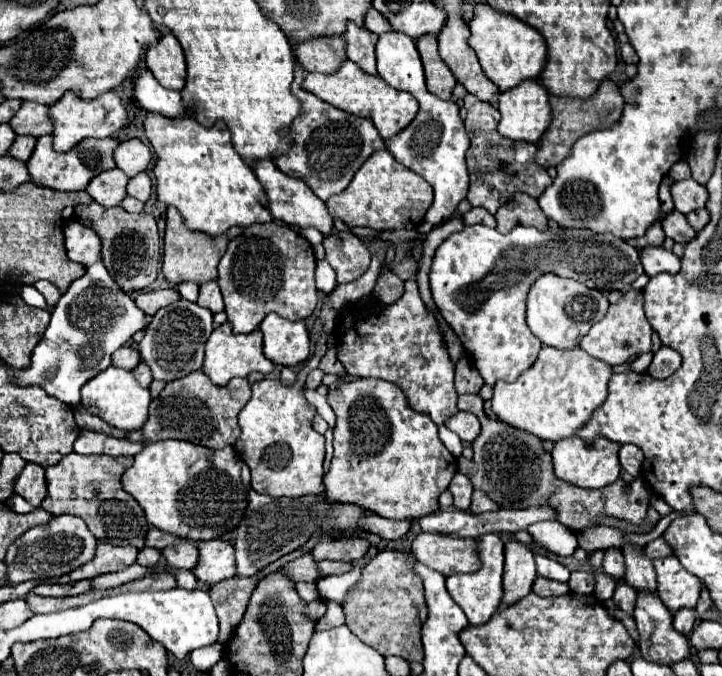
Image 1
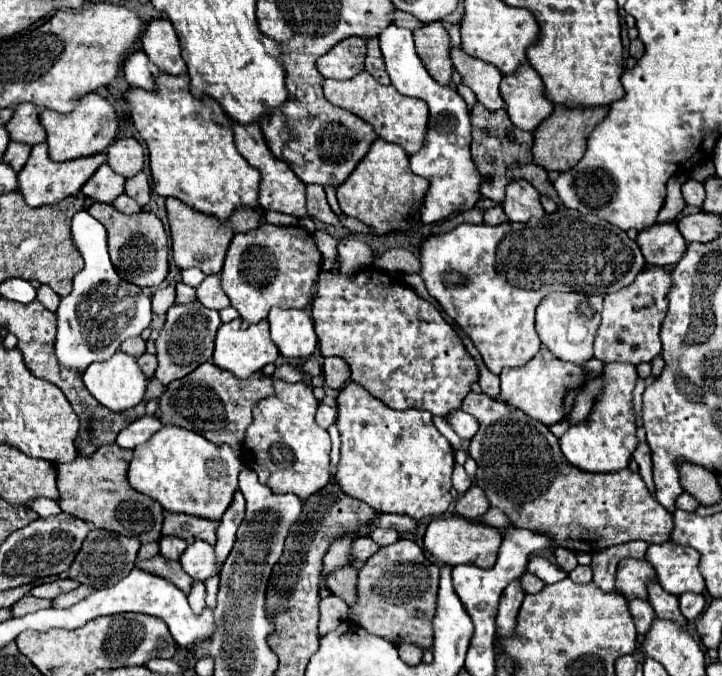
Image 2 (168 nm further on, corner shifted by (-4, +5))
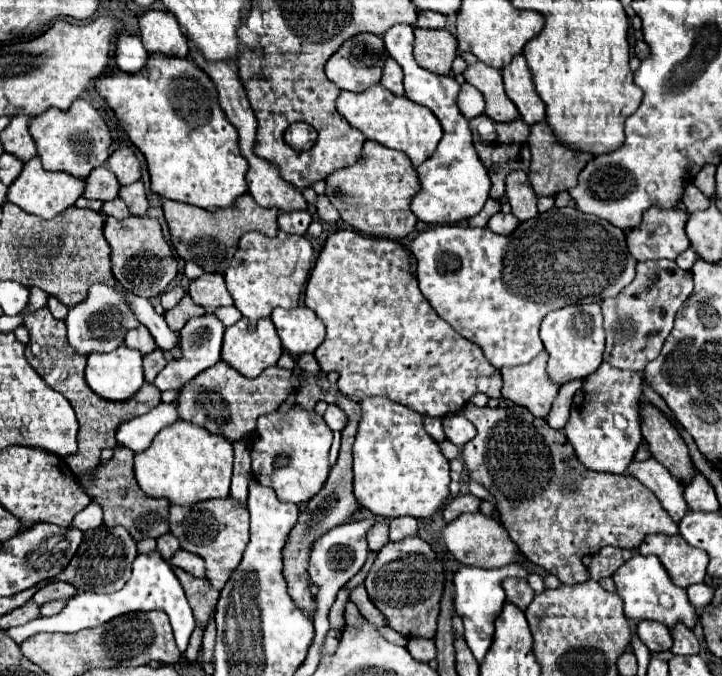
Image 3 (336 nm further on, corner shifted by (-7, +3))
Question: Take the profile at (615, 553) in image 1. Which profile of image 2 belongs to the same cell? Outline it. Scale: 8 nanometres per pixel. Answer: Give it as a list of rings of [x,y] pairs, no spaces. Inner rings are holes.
[[[624,558],[618,564],[616,588],[626,598],[646,598],[646,580],[650,580],[650,576],[656,578],[656,572],[646,560],[640,562],[634,558]]]

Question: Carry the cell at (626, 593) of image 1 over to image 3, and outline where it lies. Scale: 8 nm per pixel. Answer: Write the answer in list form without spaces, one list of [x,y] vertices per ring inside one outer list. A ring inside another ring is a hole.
[[[649,620],[641,622],[637,626],[637,634],[651,652],[665,652],[671,650],[673,646],[673,638],[669,630],[665,626],[659,626],[659,622],[649,622]]]

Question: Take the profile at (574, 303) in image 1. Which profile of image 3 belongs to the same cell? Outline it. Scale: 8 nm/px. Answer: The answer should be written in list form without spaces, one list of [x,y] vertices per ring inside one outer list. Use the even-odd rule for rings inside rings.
[[[599,304],[565,306],[565,308],[549,312],[541,324],[541,340],[549,354],[547,374],[553,384],[563,386],[567,382],[587,378],[599,368],[601,354],[605,348],[601,306]]]

